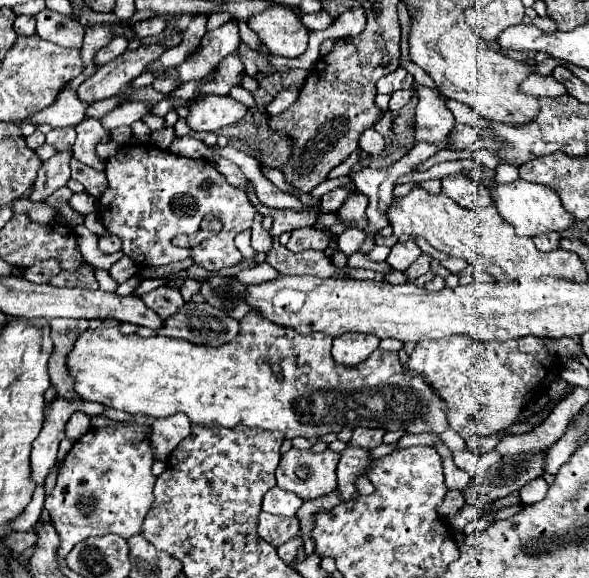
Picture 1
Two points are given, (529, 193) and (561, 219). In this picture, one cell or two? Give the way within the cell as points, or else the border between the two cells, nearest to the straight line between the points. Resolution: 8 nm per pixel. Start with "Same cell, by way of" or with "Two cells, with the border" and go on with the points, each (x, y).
Same cell, by way of (543, 200)

